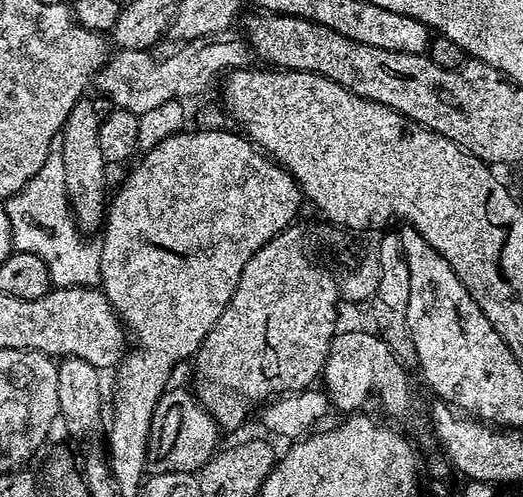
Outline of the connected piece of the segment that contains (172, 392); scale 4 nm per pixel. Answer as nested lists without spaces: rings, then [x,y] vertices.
[[[168,388],[157,400],[151,421],[151,438],[147,441],[147,470],[159,473],[195,474],[220,449],[221,431],[211,413],[190,389]]]

